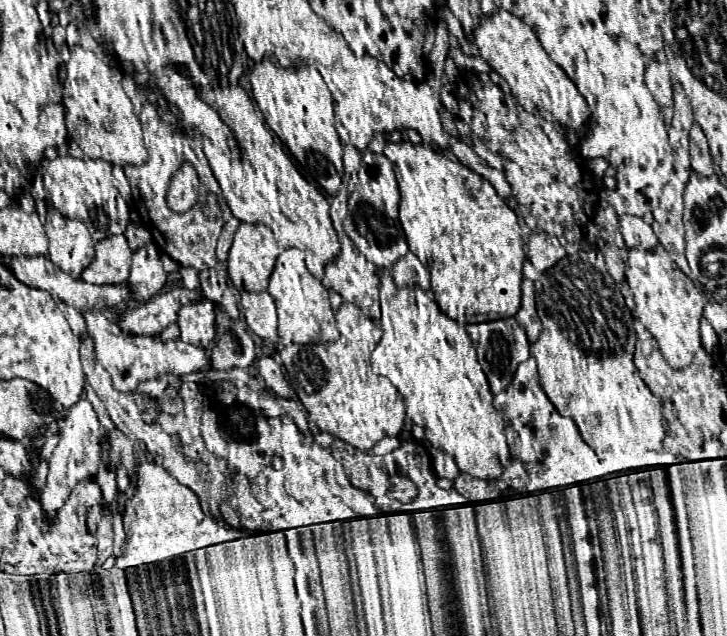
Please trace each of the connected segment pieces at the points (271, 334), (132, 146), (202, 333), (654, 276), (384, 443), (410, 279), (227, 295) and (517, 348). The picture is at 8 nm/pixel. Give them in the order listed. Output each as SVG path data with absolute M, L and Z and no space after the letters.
M249 291L241 293L241 313L247 321L247 327L261 339L277 341L277 313L275 303L267 291Z
M85 23L79 25L79 33L81 39L69 51L71 59L65 63L67 81L63 85L63 105L67 131L87 157L101 157L115 165L143 165L147 161L147 149L131 99L125 93L123 77L109 65L105 53L97 51L99 43L91 37Z
M201 299L197 303L183 305L177 313L177 327L181 341L209 347L213 341L213 303Z
M659 245L651 251L629 249L625 279L635 301L635 315L643 323L645 331L657 341L667 365L671 369L689 367L695 359L695 353L701 349L699 321L703 305L707 303L705 293L675 267L671 257Z
M383 437L372 449L371 453L375 455L385 455L397 449L400 446L398 437Z
M407 253L391 267L391 277L397 287L417 285L425 291L429 289L429 271L413 253Z
M225 289L223 297L221 297L221 307L225 309L225 313L229 313L229 317L239 319L239 309L237 309L237 299L233 295L231 289Z
M513 317L509 319L497 319L489 323L473 323L465 325L465 331L469 333L475 349L477 349L477 361L483 367L483 373L489 381L489 387L493 393L501 393L513 379L513 373L517 371L517 365L529 359L529 341L523 333L523 329L517 325Z

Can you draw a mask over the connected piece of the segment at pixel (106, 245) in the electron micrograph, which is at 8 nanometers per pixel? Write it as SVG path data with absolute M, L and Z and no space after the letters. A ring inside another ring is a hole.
M111 235L97 241L97 253L91 265L83 271L83 279L89 283L127 283L131 267L131 247L125 235Z

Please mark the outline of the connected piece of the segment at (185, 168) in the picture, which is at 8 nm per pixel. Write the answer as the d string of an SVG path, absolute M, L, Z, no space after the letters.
M183 163L179 171L173 175L167 189L167 207L175 213L185 213L197 203L197 185L199 177L191 163Z

